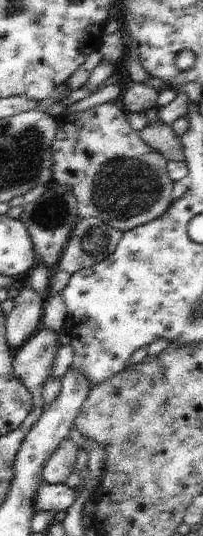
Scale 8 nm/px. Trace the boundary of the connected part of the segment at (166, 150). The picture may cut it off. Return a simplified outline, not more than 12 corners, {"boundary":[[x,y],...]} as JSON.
{"boundary":[[157,120],[141,131],[166,160],[186,163],[183,140]]}

